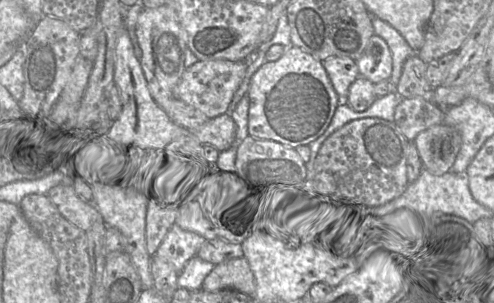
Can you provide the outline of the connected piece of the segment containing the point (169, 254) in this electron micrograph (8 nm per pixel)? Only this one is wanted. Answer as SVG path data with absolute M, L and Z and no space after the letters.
M178 224L165 237L155 255L180 273L185 264L197 255L206 241L204 236L191 232Z

